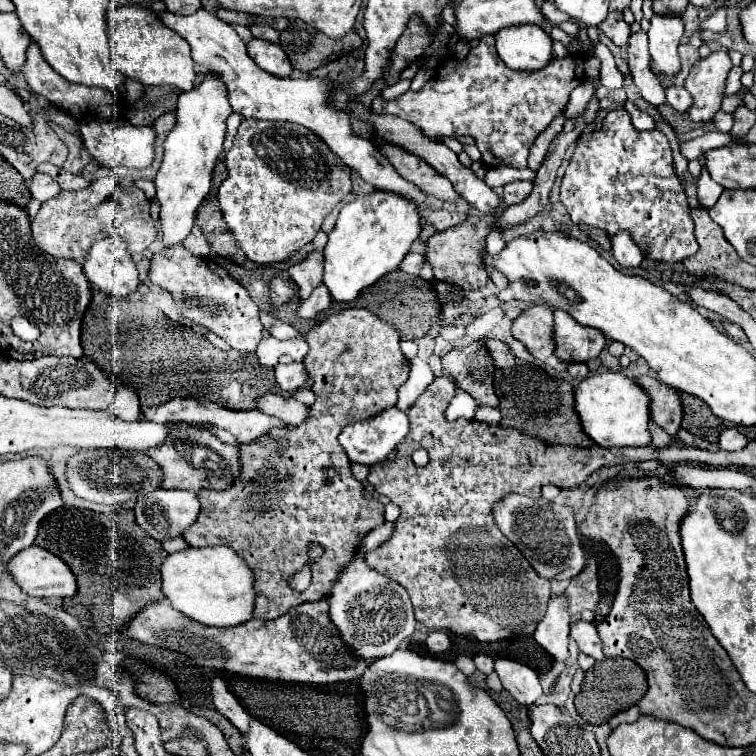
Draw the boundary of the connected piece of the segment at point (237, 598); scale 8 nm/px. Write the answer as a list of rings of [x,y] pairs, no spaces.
[[[199,547],[173,553],[165,559],[161,567],[163,593],[167,601],[187,615],[189,619],[213,625],[213,627],[233,627],[253,619],[255,609],[255,573],[231,547]]]

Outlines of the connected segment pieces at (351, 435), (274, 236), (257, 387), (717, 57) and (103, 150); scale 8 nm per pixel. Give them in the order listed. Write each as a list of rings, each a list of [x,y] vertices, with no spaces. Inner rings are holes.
[[[389,407],[373,417],[367,417],[357,423],[349,423],[341,433],[341,445],[351,461],[363,463],[363,465],[375,465],[387,459],[387,455],[407,437],[409,433],[409,417],[405,411],[399,411],[397,407]]]
[[[243,119],[235,143],[227,153],[229,177],[219,187],[219,203],[223,217],[239,241],[243,253],[263,265],[285,261],[293,251],[313,241],[329,211],[351,193],[351,169],[329,151],[307,127],[285,121]]]
[[[93,293],[81,325],[81,343],[89,361],[101,367],[111,379],[133,387],[143,407],[183,397],[247,411],[257,409],[257,399],[263,395],[283,391],[277,389],[273,369],[259,365],[255,355],[241,355],[235,349],[221,351],[203,333],[171,321],[159,307],[149,303],[131,303]]]
[[[713,51],[707,59],[699,59],[685,79],[685,89],[693,95],[693,107],[689,111],[695,123],[709,123],[721,109],[725,95],[725,81],[733,67],[727,51]]]
[[[117,119],[117,121],[87,121],[79,127],[81,139],[89,155],[109,167],[129,167],[129,169],[145,169],[153,161],[153,143],[155,131],[153,127],[133,127],[131,123]]]

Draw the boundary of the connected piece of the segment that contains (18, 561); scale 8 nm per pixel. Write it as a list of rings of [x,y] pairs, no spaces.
[[[31,545],[19,551],[7,565],[17,585],[33,597],[73,597],[77,579],[69,565],[51,551]]]

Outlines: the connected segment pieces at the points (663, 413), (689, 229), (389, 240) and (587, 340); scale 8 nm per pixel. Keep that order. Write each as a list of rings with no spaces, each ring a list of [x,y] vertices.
[[[641,375],[637,377],[637,381],[641,383],[641,387],[645,387],[645,391],[649,391],[649,397],[653,399],[653,421],[669,435],[675,435],[681,429],[683,419],[679,391],[649,375]]]
[[[617,107],[607,113],[603,125],[597,131],[583,133],[577,141],[577,149],[569,161],[561,183],[561,203],[565,205],[571,221],[581,225],[591,225],[607,231],[613,237],[617,231],[627,231],[643,255],[651,261],[661,263],[679,263],[689,255],[697,253],[697,241],[693,235],[693,219],[689,215],[689,203],[679,183],[675,169],[671,147],[667,137],[661,131],[637,131],[631,125],[631,117],[625,107]]]
[[[373,191],[347,203],[323,247],[323,285],[335,303],[349,303],[383,275],[395,271],[421,233],[421,219],[413,203],[393,193]]]
[[[553,309],[553,341],[555,355],[565,363],[595,359],[605,347],[605,335],[593,331],[593,327],[581,327],[573,323],[561,309]]]

